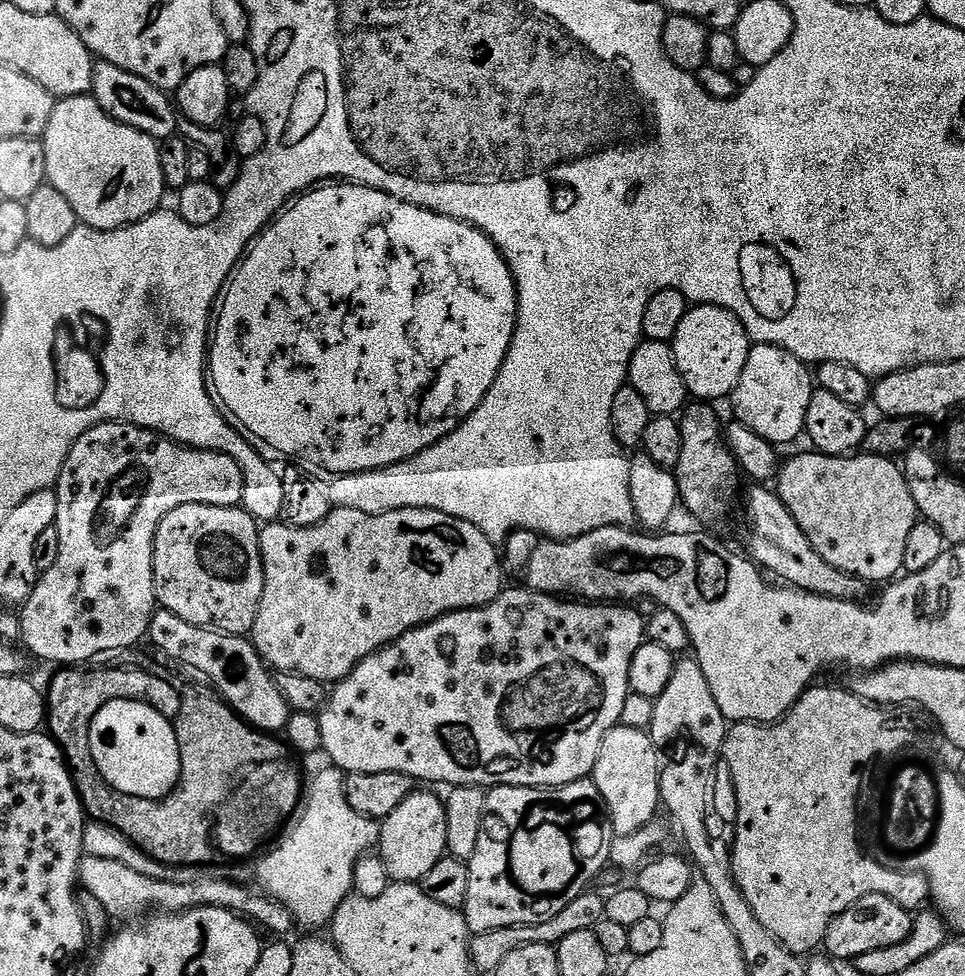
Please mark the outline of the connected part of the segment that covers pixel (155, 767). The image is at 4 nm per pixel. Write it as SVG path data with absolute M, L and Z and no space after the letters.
M112 700L102 706L90 726L90 750L102 779L122 794L158 801L179 782L179 748L173 721L141 700Z

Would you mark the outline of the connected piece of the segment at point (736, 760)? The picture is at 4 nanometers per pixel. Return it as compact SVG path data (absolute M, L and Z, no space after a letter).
M809 687L808 691L798 698L798 702L793 706L781 720L775 724L754 724L751 722L736 722L728 729L728 737L724 739L724 750L722 753L723 763L728 763L728 772L732 775L732 788L736 791L736 841L731 841L730 851L732 853L732 869L736 885L746 894L746 902L754 910L758 922L766 926L774 935L780 937L785 948L797 956L804 958L815 953L823 945L828 928L850 906L854 906L862 898L870 894L882 894L889 896L894 902L907 906L912 910L920 910L925 907L924 903L929 903L930 893L926 891L924 881L915 879L914 874L902 873L899 876L888 875L884 869L877 868L875 864L870 864L868 860L860 860L857 855L856 844L853 843L853 816L855 800L860 797L857 786L857 769L876 754L888 754L902 744L910 742L912 738L912 718L896 718L896 714L880 714L880 706L871 705L866 700L861 700L855 691L844 688L816 688Z

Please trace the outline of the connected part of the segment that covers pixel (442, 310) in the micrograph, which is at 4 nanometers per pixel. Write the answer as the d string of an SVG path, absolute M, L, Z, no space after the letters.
M332 182L327 186L316 186L297 195L273 219L272 223L249 244L247 252L240 257L239 264L229 276L228 283L224 285L214 308L214 323L210 328L206 349L206 391L211 396L212 405L218 410L218 414L222 414L224 423L229 424L236 431L237 436L241 436L250 447L261 454L273 452L274 455L281 456L284 460L294 460L320 472L329 472L329 477L332 478L350 476L358 472L373 472L379 468L389 468L398 462L406 462L410 458L422 454L422 450L426 450L437 444L442 438L446 438L463 420L470 418L470 414L474 414L474 410L478 410L482 398L486 398L490 386L494 386L494 382L498 378L498 370L502 370L502 362L506 362L506 354L510 350L510 342L514 338L517 318L518 298L516 297L516 283L512 277L512 271L508 269L504 255L496 249L494 242L485 232L473 227L472 224L467 224L465 220L455 220L425 208L407 204L405 200L399 200L390 194L379 192L376 188L365 188L364 185L355 182Z

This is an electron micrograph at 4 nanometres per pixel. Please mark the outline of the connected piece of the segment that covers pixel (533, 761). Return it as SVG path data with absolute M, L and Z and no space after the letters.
M527 587L512 588L501 591L500 596L494 602L490 602L484 608L467 608L461 612L447 612L446 615L440 616L437 620L432 620L424 624L421 628L411 628L402 638L398 638L393 644L388 644L380 649L379 652L372 656L366 657L363 662L356 667L346 679L339 681L331 689L328 703L320 709L318 719L320 722L320 742L323 751L328 751L328 756L333 765L339 768L345 774L382 774L387 777L391 772L397 772L400 776L409 776L412 780L425 780L425 785L436 786L432 784L448 784L458 788L482 788L491 790L499 785L518 786L519 788L561 788L567 784L574 783L575 780L582 780L591 777L596 770L598 754L602 750L602 738L606 738L608 731L620 724L620 715L622 706L626 706L626 698L630 694L628 679L630 678L630 662L634 654L646 642L646 620L642 615L639 616L632 606L617 606L612 602L569 602L564 598L547 596L544 592L534 592Z

